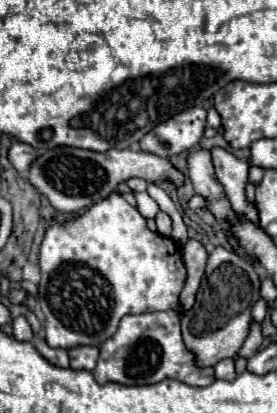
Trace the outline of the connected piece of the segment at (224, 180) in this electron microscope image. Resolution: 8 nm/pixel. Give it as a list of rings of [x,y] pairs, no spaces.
[[[213,148],[211,156],[213,156],[215,174],[217,174],[219,182],[223,184],[233,210],[237,214],[241,214],[243,218],[251,220],[255,226],[259,226],[257,206],[255,206],[255,202],[249,202],[247,194],[245,194],[245,186],[247,186],[247,178],[249,178],[249,162],[235,158],[231,152],[227,152],[223,148]]]

